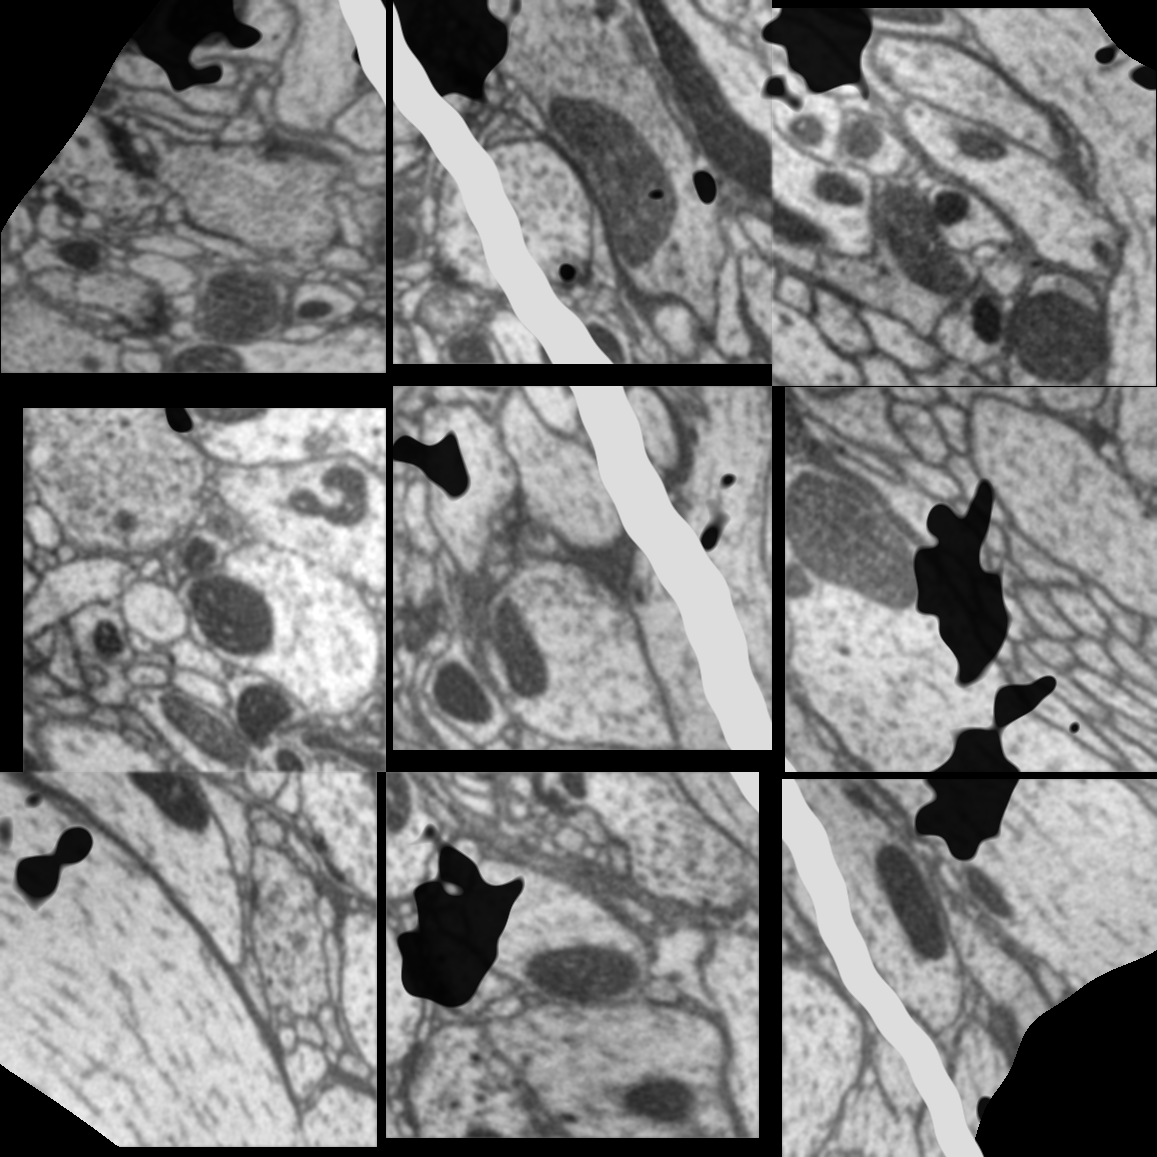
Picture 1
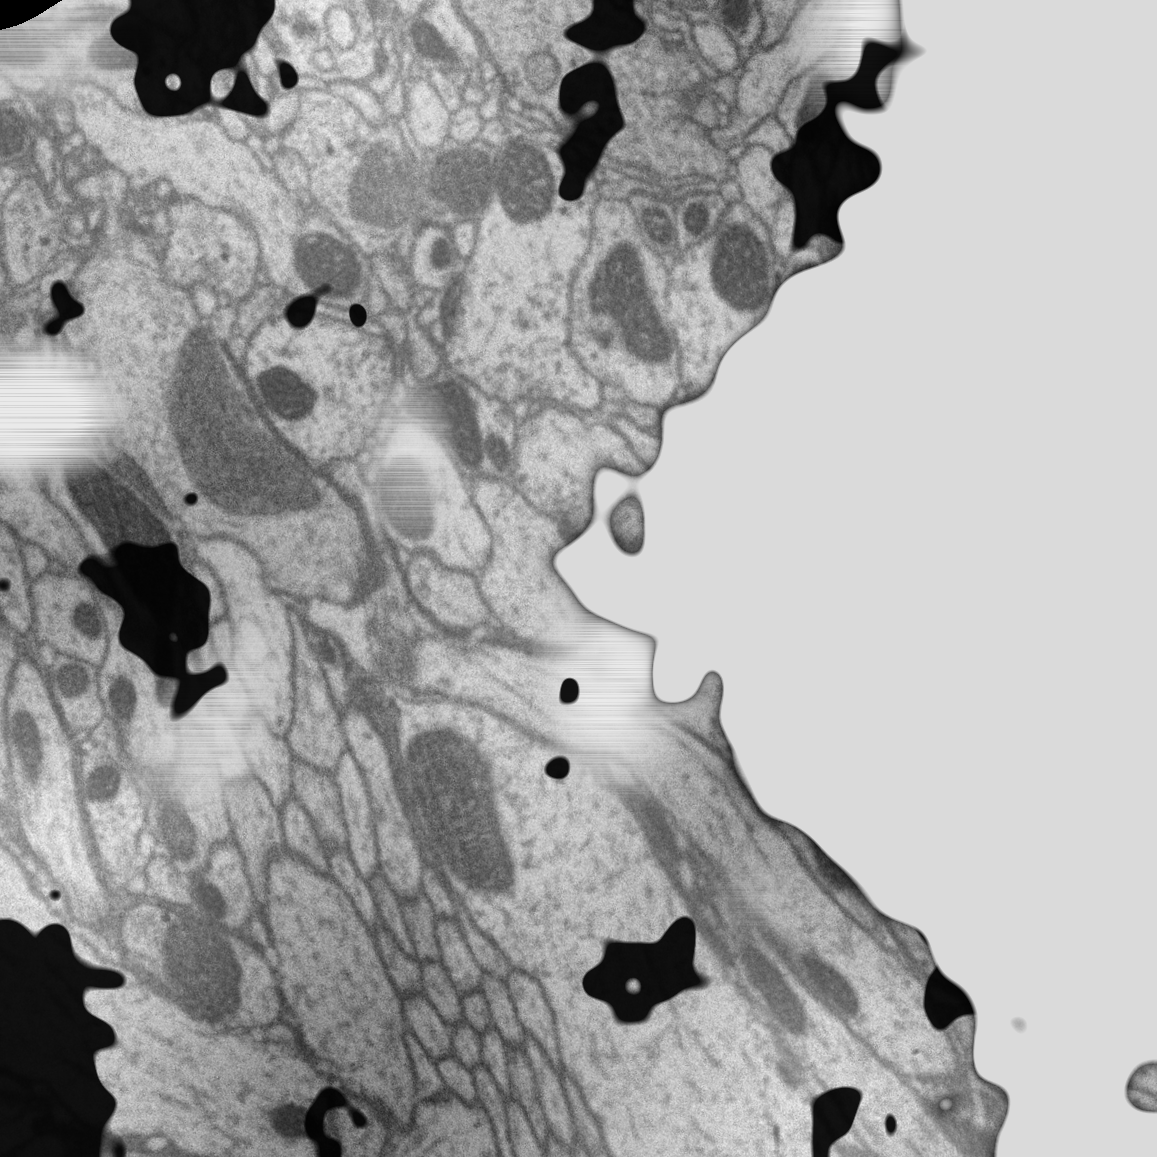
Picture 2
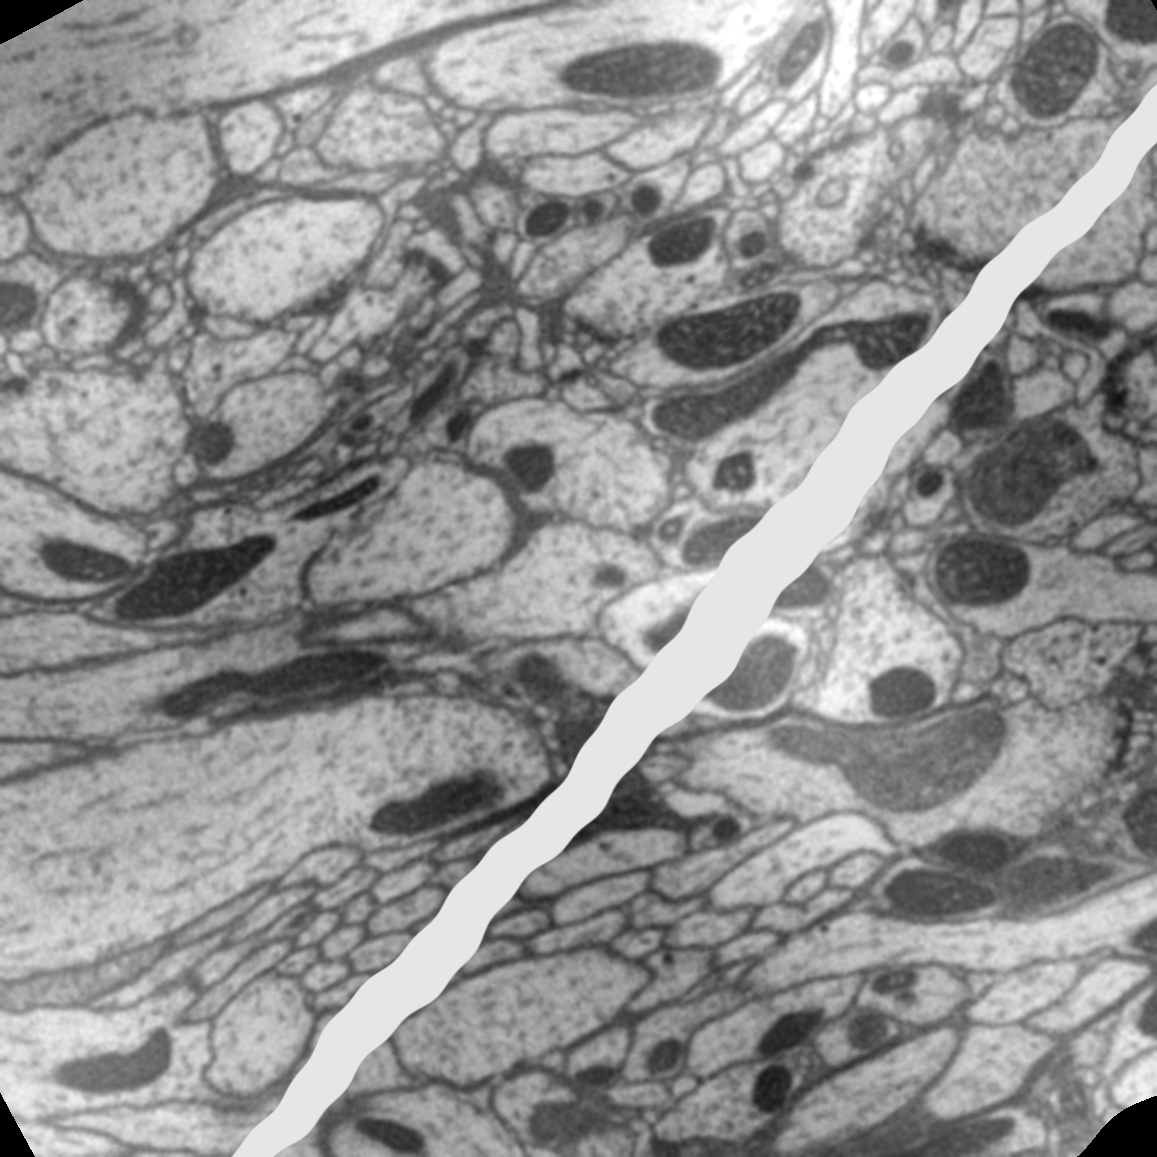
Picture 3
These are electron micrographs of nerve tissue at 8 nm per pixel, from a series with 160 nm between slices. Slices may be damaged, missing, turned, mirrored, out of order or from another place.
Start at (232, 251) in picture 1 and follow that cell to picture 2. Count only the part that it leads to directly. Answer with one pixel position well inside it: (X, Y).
(365, 98)

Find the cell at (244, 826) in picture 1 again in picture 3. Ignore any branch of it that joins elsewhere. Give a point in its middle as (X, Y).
(566, 131)

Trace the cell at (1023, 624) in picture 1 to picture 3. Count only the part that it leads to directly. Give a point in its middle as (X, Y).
(401, 882)

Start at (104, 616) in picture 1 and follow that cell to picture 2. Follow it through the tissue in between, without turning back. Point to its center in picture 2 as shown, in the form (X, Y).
(811, 102)

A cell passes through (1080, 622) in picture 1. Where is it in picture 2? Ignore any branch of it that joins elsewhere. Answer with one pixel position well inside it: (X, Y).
(431, 1029)

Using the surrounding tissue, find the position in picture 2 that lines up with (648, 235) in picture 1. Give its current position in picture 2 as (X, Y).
(263, 501)

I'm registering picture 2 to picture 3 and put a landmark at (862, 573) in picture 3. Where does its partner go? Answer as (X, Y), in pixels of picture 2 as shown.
(418, 358)

